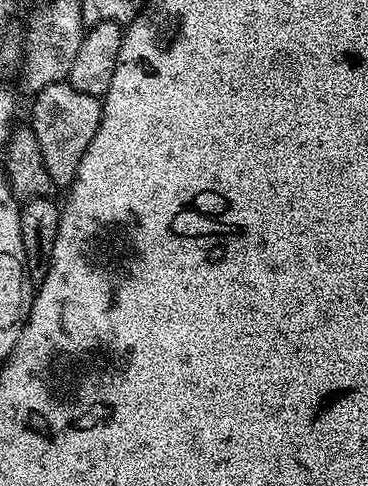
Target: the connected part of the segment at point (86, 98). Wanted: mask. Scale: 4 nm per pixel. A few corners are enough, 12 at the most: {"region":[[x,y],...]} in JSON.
{"region":[[44,86],[28,124],[55,189],[69,189],[102,100]]}

